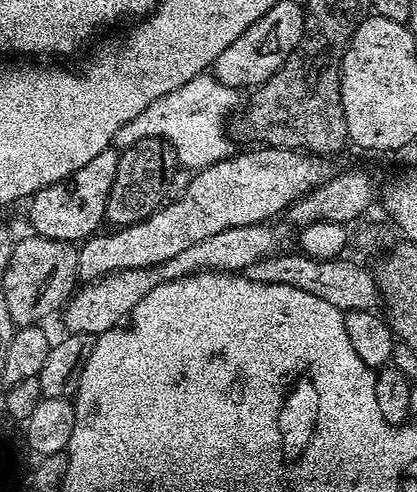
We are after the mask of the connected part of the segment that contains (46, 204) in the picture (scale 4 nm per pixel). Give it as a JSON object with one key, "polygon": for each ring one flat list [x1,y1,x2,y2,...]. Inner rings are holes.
{"polygon":[[113,147,105,148,88,166,80,166,66,180,35,192,28,200,30,224,34,227,31,229,46,239,71,242,82,242,95,235,106,218,106,203,112,194,112,182,116,182,118,158,119,153]]}

